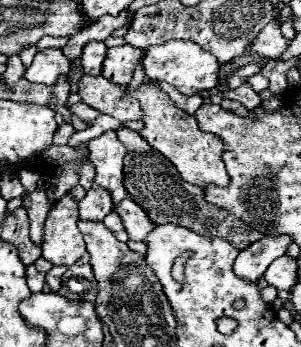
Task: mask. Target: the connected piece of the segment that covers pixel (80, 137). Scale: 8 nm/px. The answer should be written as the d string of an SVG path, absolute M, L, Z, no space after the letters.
M101 114L90 127L85 130L75 132L70 137L68 145L71 147L77 147L80 143L88 143L90 140L100 136L108 130L116 131L123 127L124 125L120 120Z

